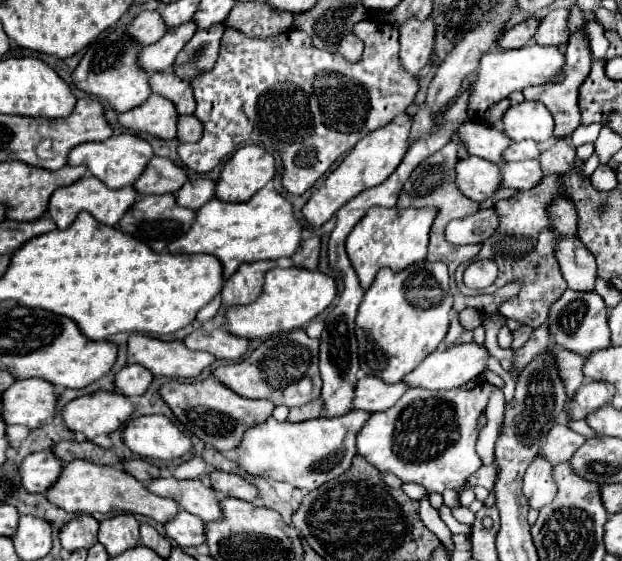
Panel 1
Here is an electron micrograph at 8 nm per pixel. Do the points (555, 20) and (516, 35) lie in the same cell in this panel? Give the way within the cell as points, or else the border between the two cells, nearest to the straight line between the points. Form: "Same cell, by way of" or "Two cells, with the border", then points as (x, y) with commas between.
Two cells, with the border (531, 42), (532, 39), (535, 37), (537, 30), (539, 29), (539, 24), (540, 21), (542, 21), (542, 19)

